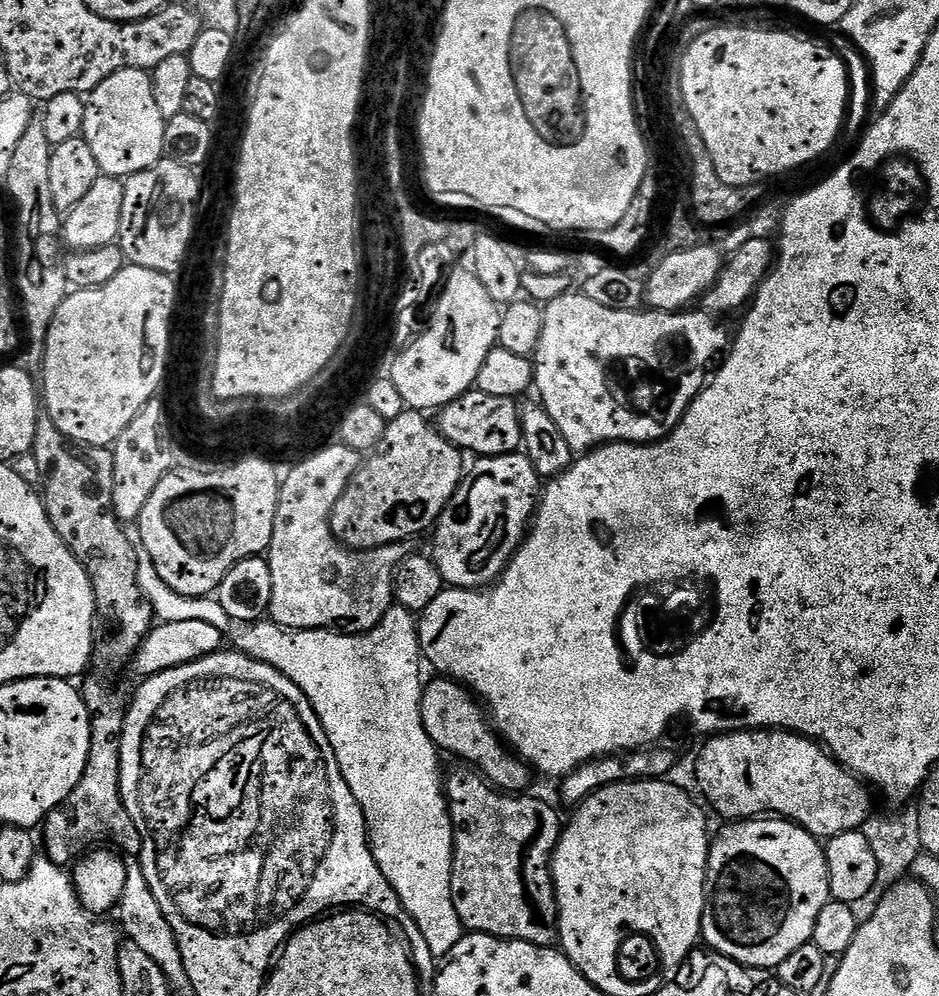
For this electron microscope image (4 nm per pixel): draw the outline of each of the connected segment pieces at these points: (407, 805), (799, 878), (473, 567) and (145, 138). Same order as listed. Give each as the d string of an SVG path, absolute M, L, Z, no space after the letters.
M140 546L137 547L136 553L138 554L138 580L143 588L143 594L151 602L155 615L159 619L161 616L161 621L212 621L214 626L218 626L222 630L226 629L227 639L231 643L233 640L236 643L233 645L239 651L245 652L248 656L252 656L255 660L260 660L264 664L274 666L286 678L290 678L290 682L297 684L302 690L302 694L306 694L306 698L314 706L314 710L318 714L318 718L330 738L330 746L334 746L334 754L338 758L338 766L342 770L342 774L346 778L346 782L350 786L354 798L358 798L358 802L362 806L362 814L368 823L368 838L372 841L372 853L382 870L382 874L386 874L386 878L392 883L393 890L398 894L402 906L410 914L410 918L414 918L418 930L422 930L422 938L426 938L426 946L430 946L433 957L448 957L450 950L454 950L454 946L458 946L458 942L466 935L466 929L464 923L458 918L458 910L454 910L454 902L452 901L452 858L456 847L456 838L452 831L452 819L448 813L448 797L446 795L445 785L442 783L442 772L440 776L441 753L438 751L435 742L428 737L428 731L424 729L424 719L422 718L422 710L420 709L420 701L424 699L425 685L423 683L420 684L422 653L420 651L420 634L418 631L417 617L413 613L406 611L405 608L393 606L388 609L387 614L369 632L363 634L345 634L327 628L315 628L314 630L294 632L278 626L271 618L265 618L257 623L241 626L235 622L230 623L226 610L222 610L219 599L183 596L174 590L170 590L170 586L166 586L166 582L162 582L162 578L158 574L158 570L154 566L154 562L150 558L147 550L143 546Z
M749 818L737 820L723 825L725 828L720 833L712 836L712 846L708 849L708 905L704 907L704 930L702 940L711 951L720 952L723 956L729 956L740 964L746 964L749 968L763 968L775 970L798 946L809 943L814 934L814 922L818 922L818 914L822 914L822 906L826 906L830 899L828 890L828 859L824 856L825 845L815 836L800 825L783 818Z
M524 454L481 456L475 462L477 464L473 468L471 465L470 475L458 486L434 525L436 537L432 540L430 555L438 570L442 570L445 585L484 590L500 579L500 575L512 561L512 555L523 544L542 496L542 477Z
M127 68L118 70L118 74L110 74L106 82L87 93L84 109L86 118L82 135L103 175L127 178L165 159L166 117L158 114L148 72Z

